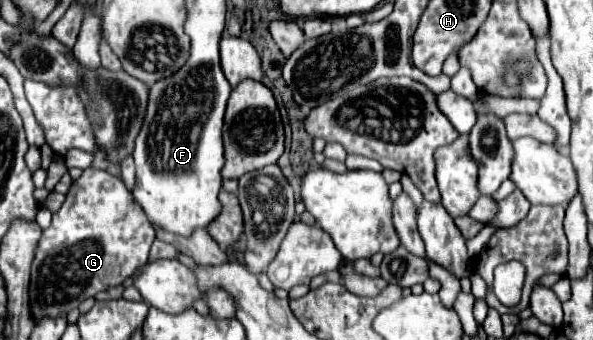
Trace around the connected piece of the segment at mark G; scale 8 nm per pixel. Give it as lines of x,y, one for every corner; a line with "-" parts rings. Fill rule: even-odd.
87,167
83,175
71,183
65,195
65,203
57,213
53,213
51,227
43,231
43,237
37,245
29,287
31,313
35,321
39,321
45,315
57,317
63,311
67,313
75,309
83,299
95,297
99,291
105,291
107,287
121,285
129,275
135,273
135,269
147,263
153,239
155,229
151,227
149,219
135,203
131,191
123,185
123,181
105,171
97,171
97,167

